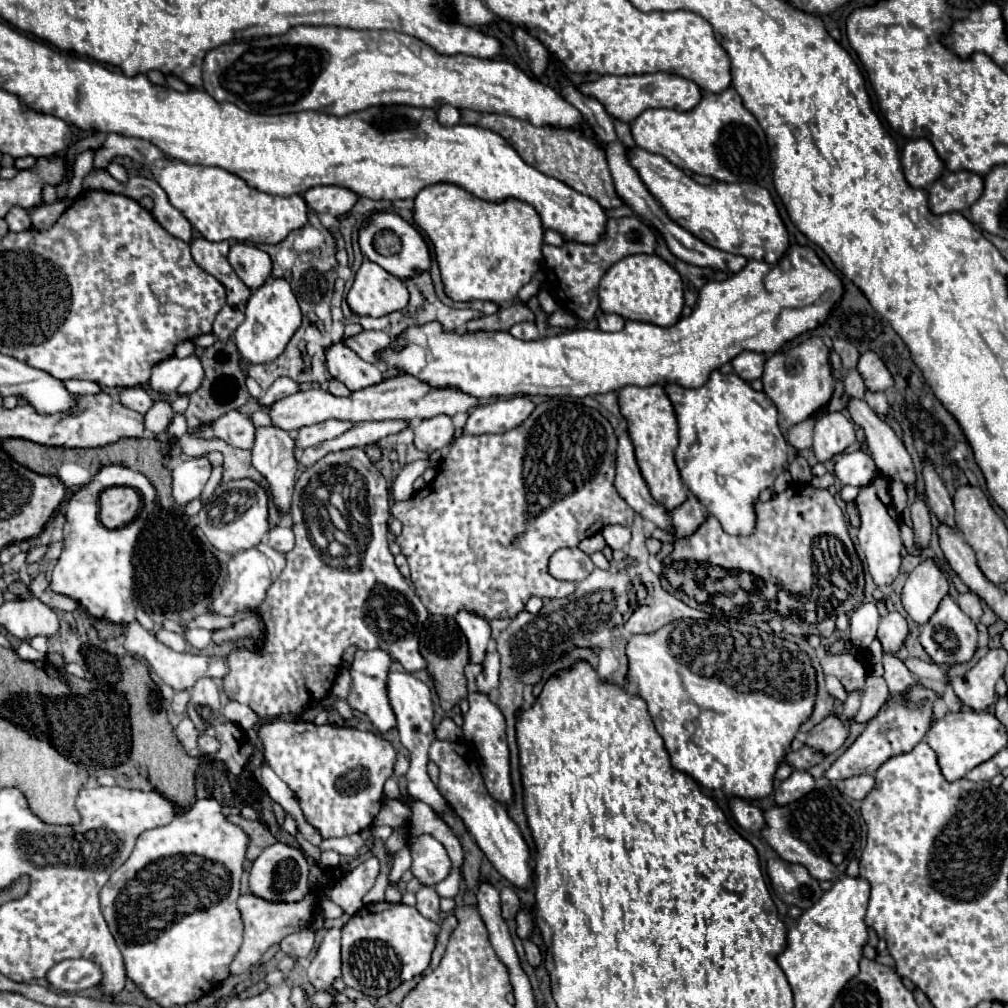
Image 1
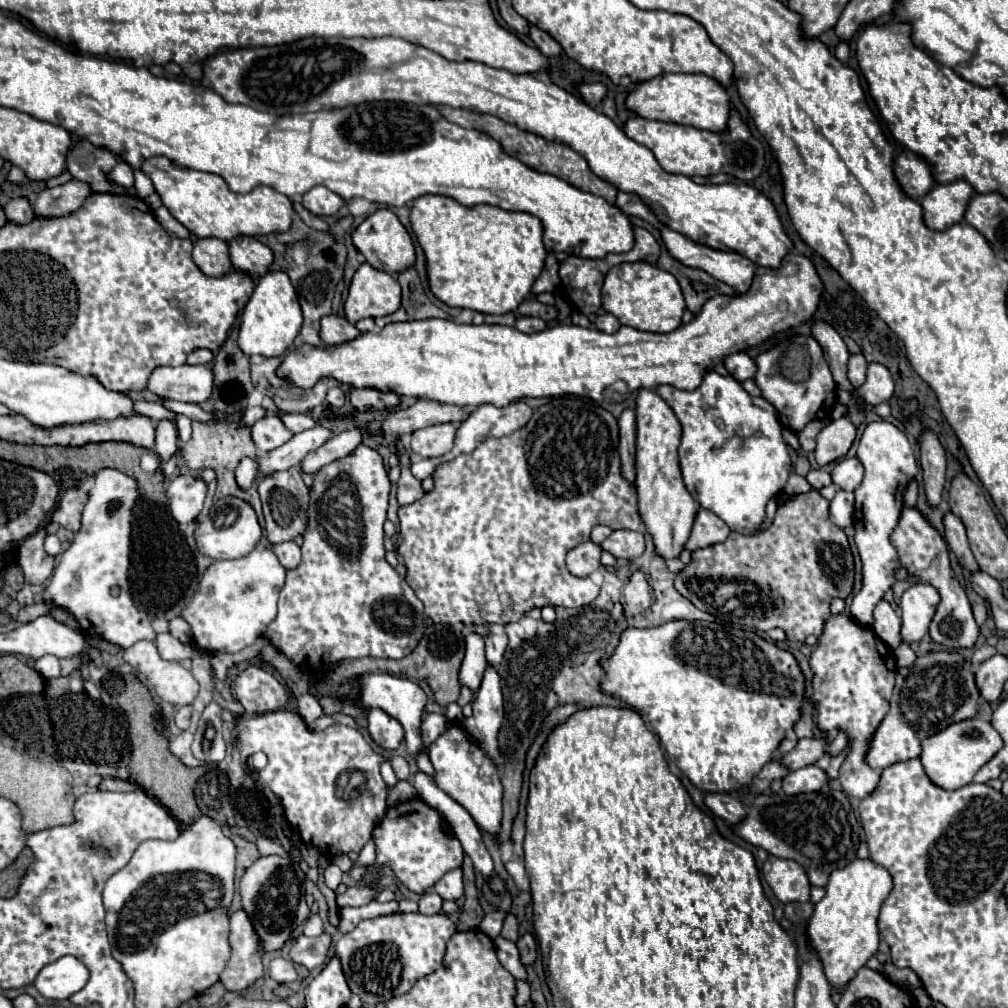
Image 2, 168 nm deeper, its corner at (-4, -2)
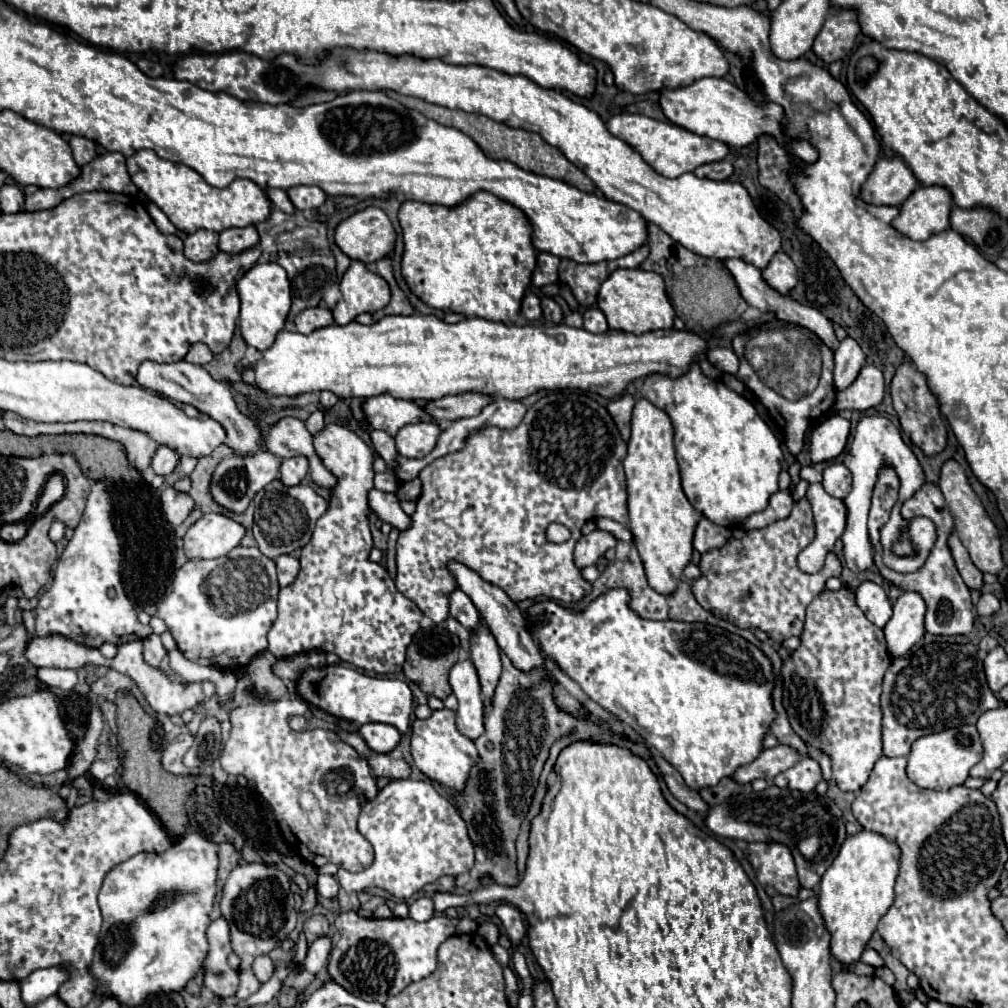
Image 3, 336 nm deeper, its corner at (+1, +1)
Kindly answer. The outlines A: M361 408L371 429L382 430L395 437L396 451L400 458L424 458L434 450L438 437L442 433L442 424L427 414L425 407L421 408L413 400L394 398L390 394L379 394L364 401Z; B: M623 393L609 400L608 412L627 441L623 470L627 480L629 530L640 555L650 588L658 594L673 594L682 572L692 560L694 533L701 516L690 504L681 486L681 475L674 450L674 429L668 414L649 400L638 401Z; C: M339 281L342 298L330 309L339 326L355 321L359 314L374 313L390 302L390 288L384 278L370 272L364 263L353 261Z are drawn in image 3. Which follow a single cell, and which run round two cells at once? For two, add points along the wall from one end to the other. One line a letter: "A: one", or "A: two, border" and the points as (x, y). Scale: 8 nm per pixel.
A: two, border (439, 424), (433, 421), (406, 423), (395, 436)
B: two, border (636, 400), (631, 409), (630, 435), (627, 441)
C: one

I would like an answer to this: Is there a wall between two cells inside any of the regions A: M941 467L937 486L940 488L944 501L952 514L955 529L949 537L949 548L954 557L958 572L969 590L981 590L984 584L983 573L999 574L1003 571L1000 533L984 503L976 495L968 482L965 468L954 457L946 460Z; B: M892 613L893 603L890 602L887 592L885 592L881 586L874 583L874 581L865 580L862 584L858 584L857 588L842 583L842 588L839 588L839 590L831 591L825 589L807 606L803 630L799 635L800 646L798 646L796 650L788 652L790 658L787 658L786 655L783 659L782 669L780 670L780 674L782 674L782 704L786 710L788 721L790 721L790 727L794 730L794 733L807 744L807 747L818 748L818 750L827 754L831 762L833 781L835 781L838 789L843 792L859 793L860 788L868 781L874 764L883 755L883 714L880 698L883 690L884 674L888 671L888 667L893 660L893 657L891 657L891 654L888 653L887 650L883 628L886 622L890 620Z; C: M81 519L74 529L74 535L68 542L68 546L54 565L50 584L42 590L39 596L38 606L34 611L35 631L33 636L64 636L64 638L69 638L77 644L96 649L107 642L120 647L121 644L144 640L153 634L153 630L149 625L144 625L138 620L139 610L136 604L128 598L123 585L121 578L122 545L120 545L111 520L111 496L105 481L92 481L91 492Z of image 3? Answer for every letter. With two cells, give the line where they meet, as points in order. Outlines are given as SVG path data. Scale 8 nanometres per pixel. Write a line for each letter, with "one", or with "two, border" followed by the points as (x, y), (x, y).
A: two, border (954, 529), (957, 537), (968, 552), (971, 561), (982, 573)
B: two, border (855, 588), (854, 597), (859, 609), (875, 625), (882, 628)
C: one

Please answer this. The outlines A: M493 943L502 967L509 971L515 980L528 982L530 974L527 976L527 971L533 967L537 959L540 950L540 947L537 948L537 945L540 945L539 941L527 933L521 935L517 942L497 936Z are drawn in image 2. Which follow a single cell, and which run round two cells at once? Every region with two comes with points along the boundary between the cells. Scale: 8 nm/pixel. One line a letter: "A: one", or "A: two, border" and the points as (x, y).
A: two, border (516, 942), (520, 959), (527, 968)

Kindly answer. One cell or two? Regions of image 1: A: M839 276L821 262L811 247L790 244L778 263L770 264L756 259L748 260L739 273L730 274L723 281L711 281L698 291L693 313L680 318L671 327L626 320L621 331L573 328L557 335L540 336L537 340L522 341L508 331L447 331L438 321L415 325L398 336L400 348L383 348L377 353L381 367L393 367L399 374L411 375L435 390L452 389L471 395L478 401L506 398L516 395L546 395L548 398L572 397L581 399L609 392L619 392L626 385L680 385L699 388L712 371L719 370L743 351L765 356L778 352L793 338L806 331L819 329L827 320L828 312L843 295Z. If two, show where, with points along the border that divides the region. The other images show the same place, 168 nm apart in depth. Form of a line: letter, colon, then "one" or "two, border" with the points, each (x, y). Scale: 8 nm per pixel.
A: one

